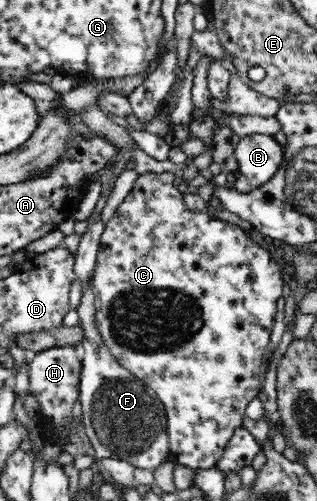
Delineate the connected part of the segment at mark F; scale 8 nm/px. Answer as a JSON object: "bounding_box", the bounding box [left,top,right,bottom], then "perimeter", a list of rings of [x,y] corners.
{"bounding_box":[77,280,170,468],"perimeter":[[[92,280],[85,284],[82,289],[83,297],[79,308],[77,308],[80,325],[83,326],[85,337],[81,343],[81,380],[80,380],[80,402],[83,406],[83,436],[90,447],[91,452],[96,457],[113,458],[125,460],[137,468],[157,468],[160,464],[170,460],[169,437],[166,431],[168,420],[166,411],[161,400],[154,390],[137,378],[132,372],[117,362],[111,354],[109,347],[105,346],[103,338],[99,335],[95,325],[96,307],[94,302],[97,300],[92,290]]]}

